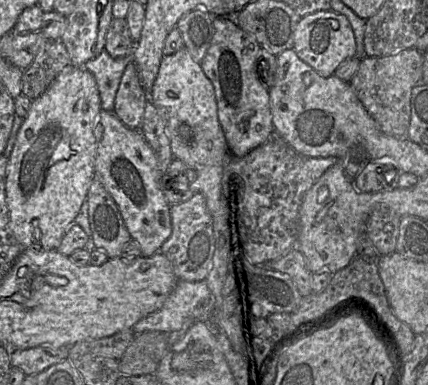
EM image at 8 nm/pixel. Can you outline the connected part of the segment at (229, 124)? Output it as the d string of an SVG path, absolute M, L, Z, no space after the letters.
M214 17L213 33L202 61L201 70L210 80L217 104L217 121L224 135L227 150L244 157L263 145L275 131L270 109L269 88L257 73L261 46L255 37L241 29L232 17Z

